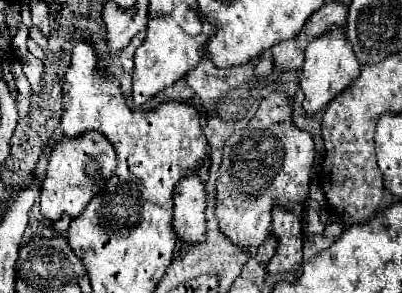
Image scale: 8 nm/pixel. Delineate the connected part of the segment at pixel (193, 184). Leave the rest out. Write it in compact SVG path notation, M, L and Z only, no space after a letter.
M199 175L183 177L173 193L175 213L173 229L185 243L205 239L205 211L207 211L207 189Z

